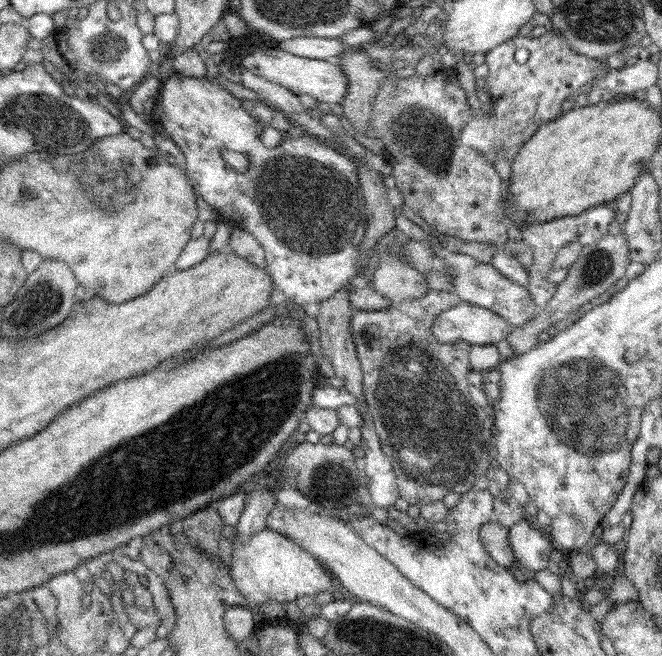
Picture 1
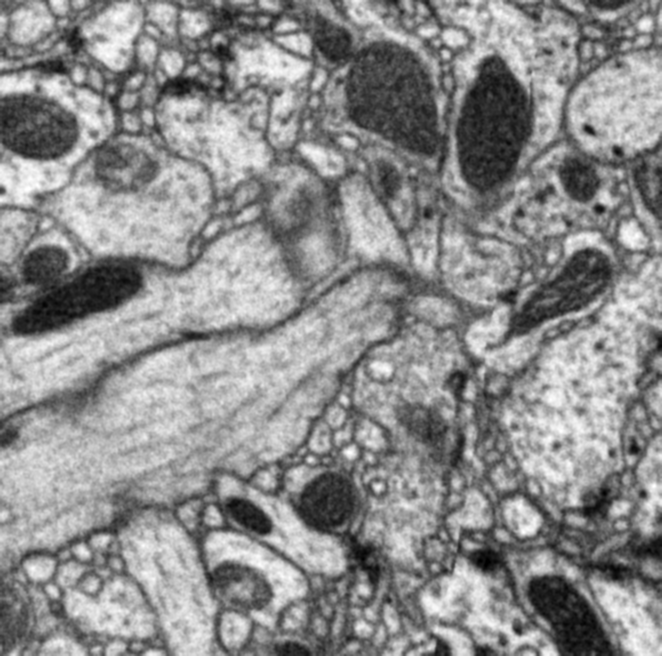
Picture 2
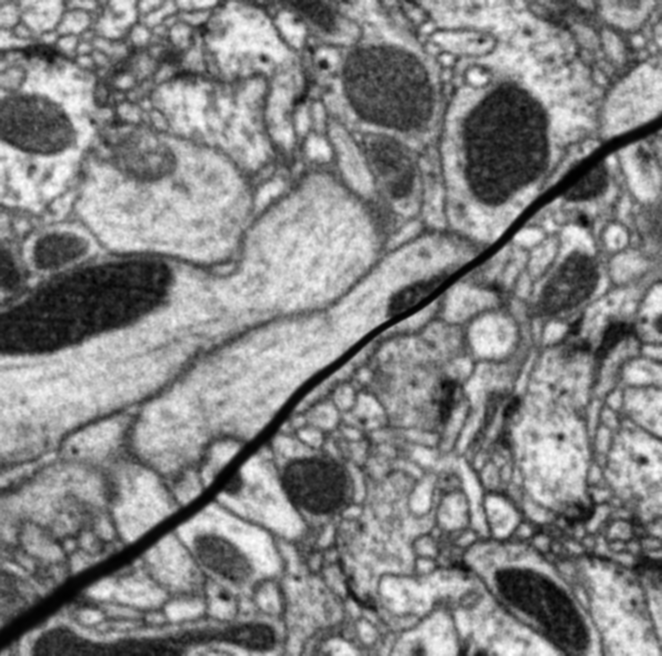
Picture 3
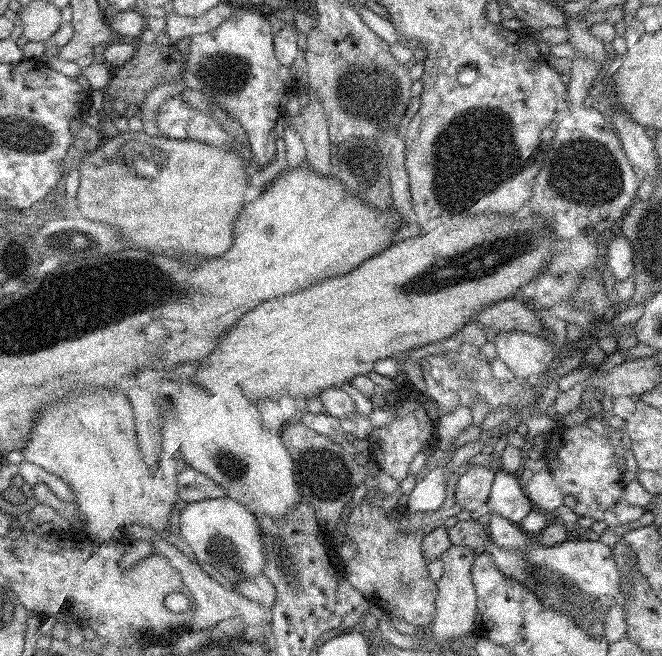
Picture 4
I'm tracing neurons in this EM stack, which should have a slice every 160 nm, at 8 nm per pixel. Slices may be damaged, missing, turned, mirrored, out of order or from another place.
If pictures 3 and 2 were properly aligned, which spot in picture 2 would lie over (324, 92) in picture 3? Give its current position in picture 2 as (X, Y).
(320, 99)

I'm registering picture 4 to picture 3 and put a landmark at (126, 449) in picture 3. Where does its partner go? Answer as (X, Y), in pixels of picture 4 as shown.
(110, 446)

